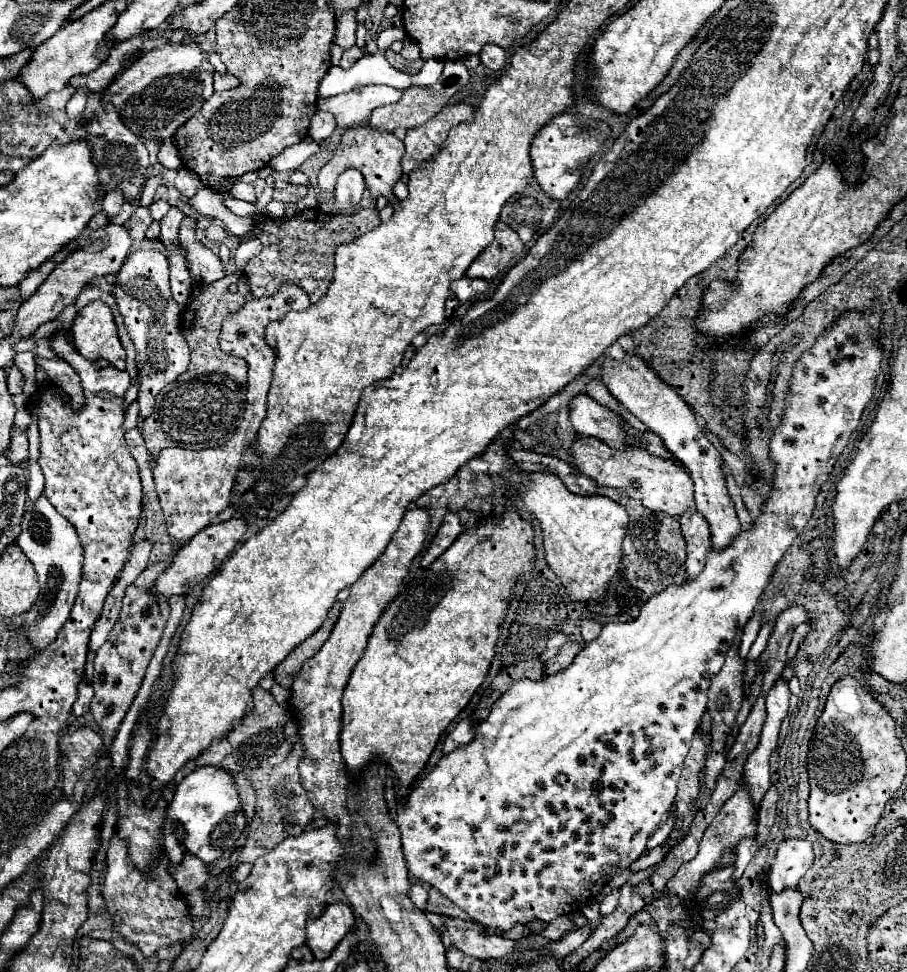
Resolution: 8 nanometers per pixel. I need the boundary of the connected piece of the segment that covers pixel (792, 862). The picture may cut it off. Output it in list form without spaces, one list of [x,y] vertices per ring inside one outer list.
[[[783,840],[777,848],[777,862],[769,874],[769,886],[773,892],[783,892],[787,888],[797,888],[803,874],[813,864],[813,848],[807,840]]]

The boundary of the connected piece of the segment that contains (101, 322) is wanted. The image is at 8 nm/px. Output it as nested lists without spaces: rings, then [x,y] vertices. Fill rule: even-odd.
[[[89,302],[73,322],[73,340],[81,356],[89,360],[107,360],[117,370],[125,370],[125,348],[117,334],[111,308],[101,302]]]

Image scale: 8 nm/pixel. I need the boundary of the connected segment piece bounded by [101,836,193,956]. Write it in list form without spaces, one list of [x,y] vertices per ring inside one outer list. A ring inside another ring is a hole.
[[[111,838],[109,850],[107,850],[107,874],[103,878],[103,898],[107,904],[107,910],[111,914],[113,920],[113,930],[117,934],[123,936],[125,942],[137,946],[145,956],[155,954],[159,948],[167,948],[167,946],[175,946],[179,942],[187,942],[193,934],[193,918],[189,914],[189,906],[187,900],[179,894],[173,878],[167,872],[165,864],[157,864],[155,868],[155,878],[145,878],[135,866],[133,862],[127,858],[127,842],[121,838]]]

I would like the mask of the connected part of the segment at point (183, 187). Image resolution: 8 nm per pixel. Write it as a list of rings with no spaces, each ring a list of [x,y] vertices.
[[[185,166],[179,168],[179,174],[175,178],[175,186],[185,196],[195,196],[203,188],[201,178],[197,178],[197,174],[193,174],[193,170],[189,170]]]

